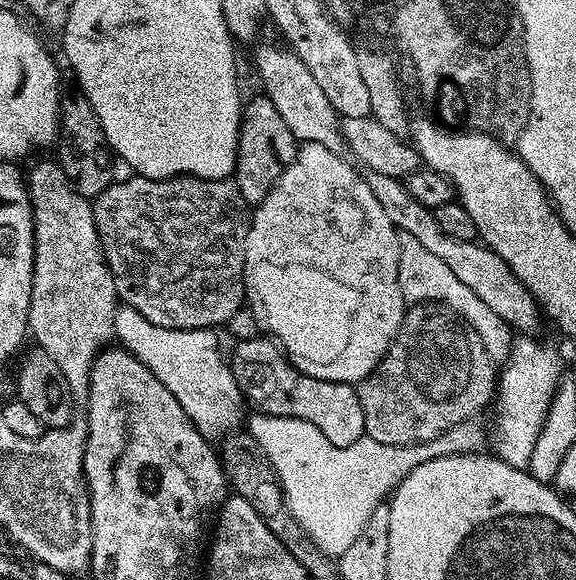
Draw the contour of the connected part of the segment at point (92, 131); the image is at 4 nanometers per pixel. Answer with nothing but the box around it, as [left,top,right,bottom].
[56,95,112,199]

